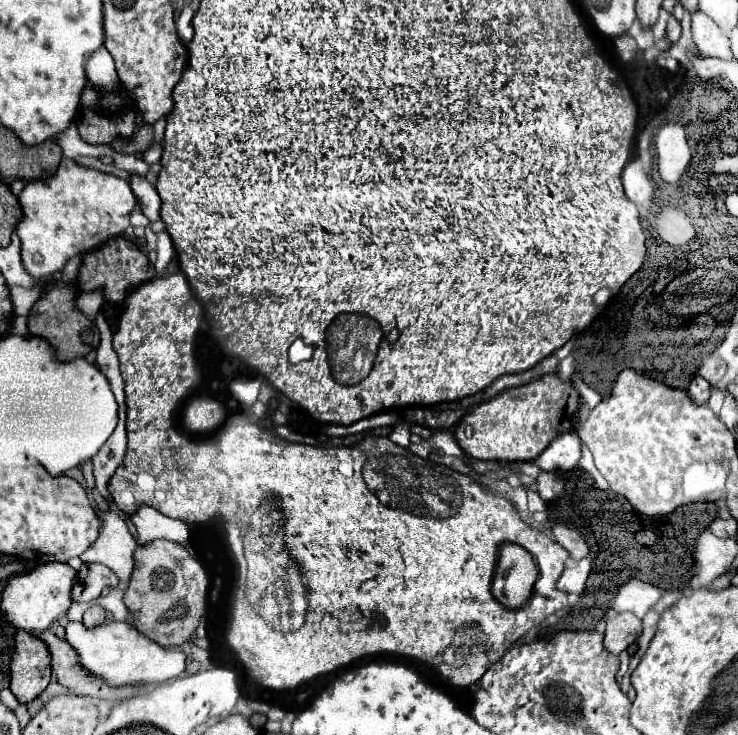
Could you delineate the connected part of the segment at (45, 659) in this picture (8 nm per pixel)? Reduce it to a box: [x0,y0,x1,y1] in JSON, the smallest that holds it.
[10,630,50,704]

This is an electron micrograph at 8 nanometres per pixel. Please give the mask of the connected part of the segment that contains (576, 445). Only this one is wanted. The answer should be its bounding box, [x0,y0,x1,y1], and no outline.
[536,432,580,470]

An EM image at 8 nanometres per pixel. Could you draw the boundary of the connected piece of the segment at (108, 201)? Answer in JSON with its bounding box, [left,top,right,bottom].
[16,160,136,282]

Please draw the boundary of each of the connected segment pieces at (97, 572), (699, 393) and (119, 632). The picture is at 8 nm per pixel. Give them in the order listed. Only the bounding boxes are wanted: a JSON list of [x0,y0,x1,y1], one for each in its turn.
[[72,564,118,602],[688,376,710,404],[66,622,186,686]]

